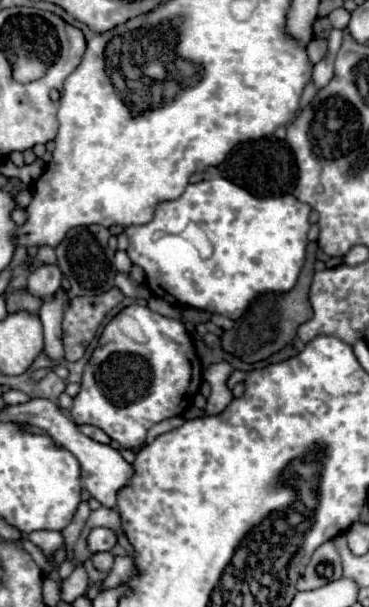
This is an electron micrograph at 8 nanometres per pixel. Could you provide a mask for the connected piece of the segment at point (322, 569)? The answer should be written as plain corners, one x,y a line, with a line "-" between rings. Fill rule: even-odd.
333,540
321,544
313,552
313,558
305,566
301,578
297,580
297,590
315,590
341,578
341,556
333,546

